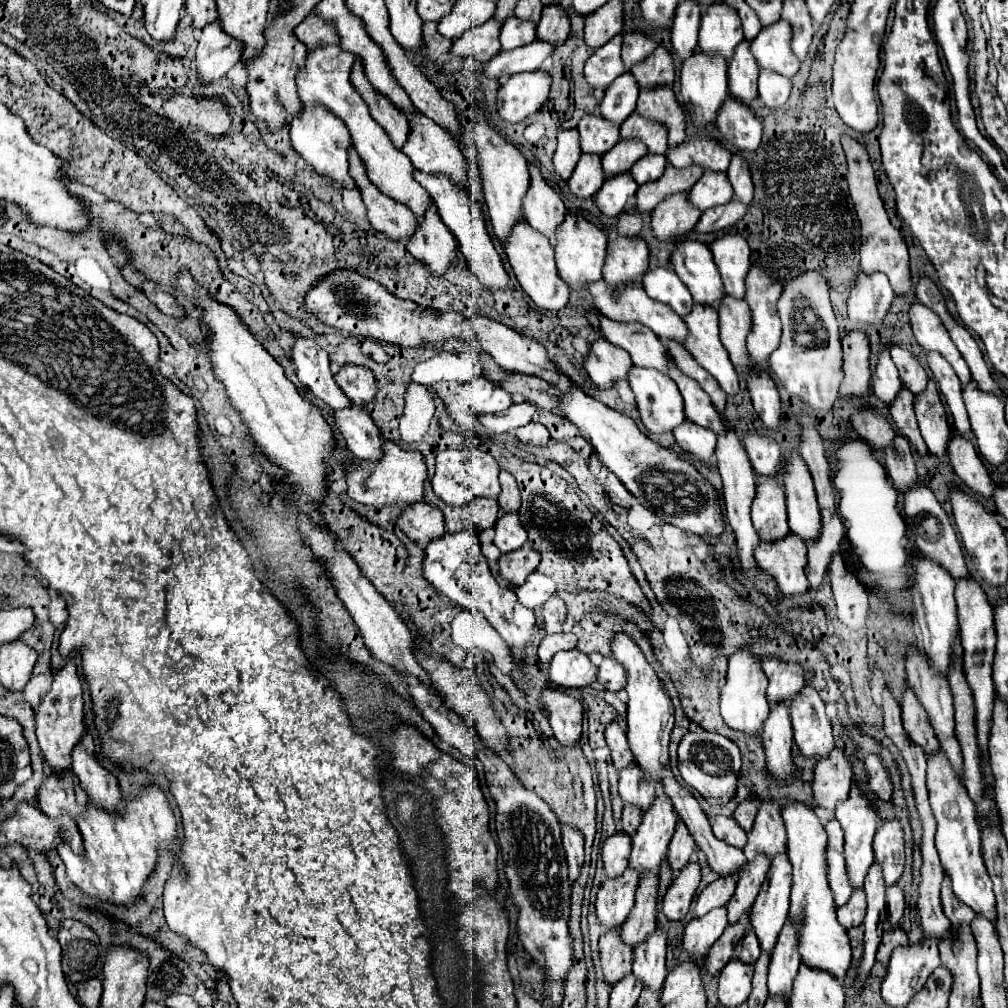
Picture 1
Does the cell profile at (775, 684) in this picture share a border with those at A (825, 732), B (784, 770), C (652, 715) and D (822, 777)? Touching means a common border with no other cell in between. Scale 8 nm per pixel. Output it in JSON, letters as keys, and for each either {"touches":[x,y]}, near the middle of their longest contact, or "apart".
{"A":{"touches":[797,693]},"B":{"touches":[780,702]},"C":"apart","D":"apart"}

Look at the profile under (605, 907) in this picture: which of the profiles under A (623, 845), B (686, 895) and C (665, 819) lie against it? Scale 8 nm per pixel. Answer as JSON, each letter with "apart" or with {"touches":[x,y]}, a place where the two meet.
{"A":{"touches":[618,875]},"B":"apart","C":{"touches":[635,870]}}

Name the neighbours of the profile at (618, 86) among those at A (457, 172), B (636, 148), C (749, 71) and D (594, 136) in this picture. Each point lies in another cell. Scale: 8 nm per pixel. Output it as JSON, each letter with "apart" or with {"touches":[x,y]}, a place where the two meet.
{"A":"apart","B":"apart","C":"apart","D":{"touches":[608,119]}}

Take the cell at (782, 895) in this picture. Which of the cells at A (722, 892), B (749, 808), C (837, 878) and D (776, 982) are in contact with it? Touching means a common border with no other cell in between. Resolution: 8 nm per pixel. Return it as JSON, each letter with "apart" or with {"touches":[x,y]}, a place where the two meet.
{"A":"apart","B":"apart","C":"apart","D":{"touches":[779,934]}}

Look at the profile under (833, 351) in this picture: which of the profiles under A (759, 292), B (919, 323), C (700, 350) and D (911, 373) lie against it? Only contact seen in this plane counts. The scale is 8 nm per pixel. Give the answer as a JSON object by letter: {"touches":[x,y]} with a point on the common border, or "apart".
{"A":{"touches":[780,324]},"B":"apart","C":"apart","D":"apart"}

